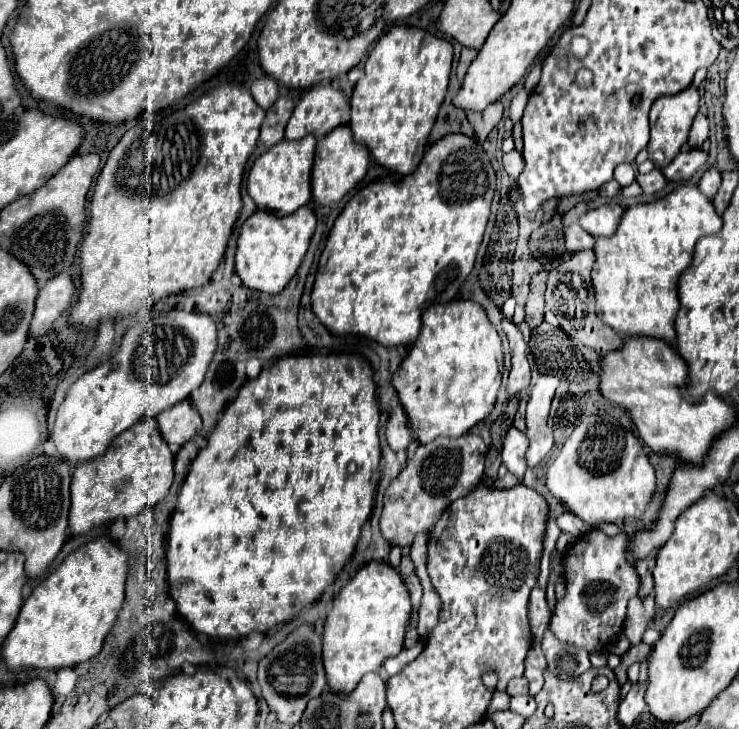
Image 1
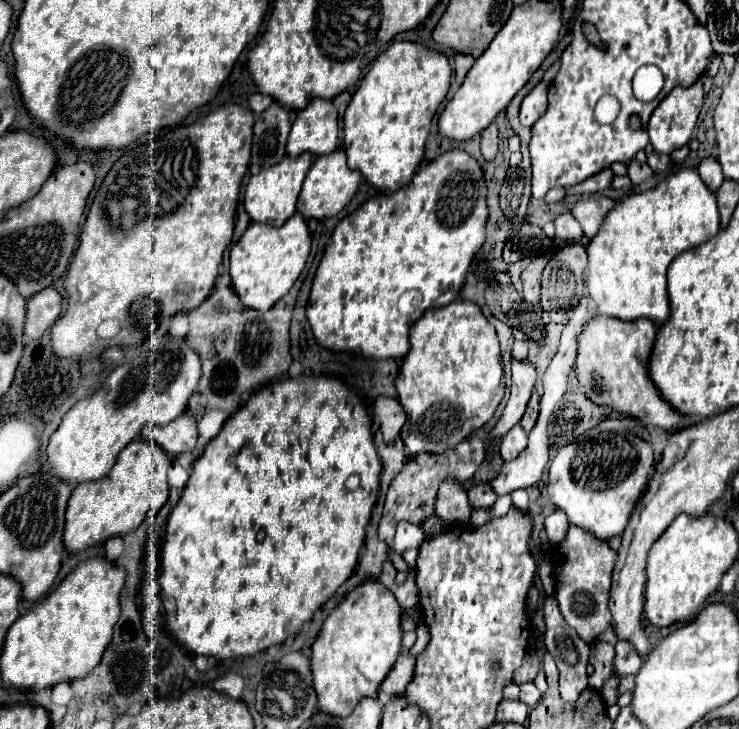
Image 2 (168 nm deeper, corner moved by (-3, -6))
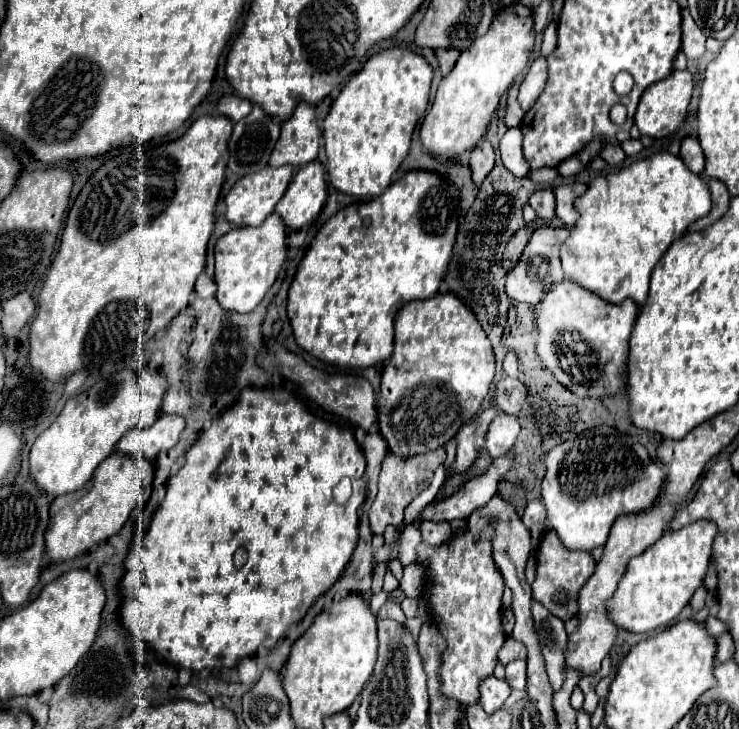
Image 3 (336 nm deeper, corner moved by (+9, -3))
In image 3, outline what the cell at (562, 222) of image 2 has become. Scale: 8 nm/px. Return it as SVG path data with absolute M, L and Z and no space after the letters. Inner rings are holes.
M550 187L536 189L534 195L530 197L530 205L542 221L552 223L556 219L556 199L554 199L554 193Z

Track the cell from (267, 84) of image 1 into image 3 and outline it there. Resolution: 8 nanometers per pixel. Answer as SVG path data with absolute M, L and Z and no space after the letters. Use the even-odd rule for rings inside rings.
M226 95L224 99L220 99L218 103L218 111L222 115L226 115L228 119L232 119L234 123L244 119L252 109L252 103L244 97L238 97L238 95Z

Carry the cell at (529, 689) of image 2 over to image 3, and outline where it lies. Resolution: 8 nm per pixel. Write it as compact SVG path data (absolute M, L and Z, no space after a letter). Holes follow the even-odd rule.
M512 661L506 665L506 681L512 689L526 689L526 661Z

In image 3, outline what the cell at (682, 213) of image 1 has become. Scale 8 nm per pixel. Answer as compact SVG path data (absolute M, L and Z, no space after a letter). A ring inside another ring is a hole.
M656 153L650 159L632 163L626 169L620 169L606 177L596 177L590 183L588 191L576 199L576 209L580 213L580 219L560 249L566 279L614 305L626 299L644 305L654 265L670 247L670 243L686 233L690 223L710 213L710 193L702 177L690 173L678 155Z

